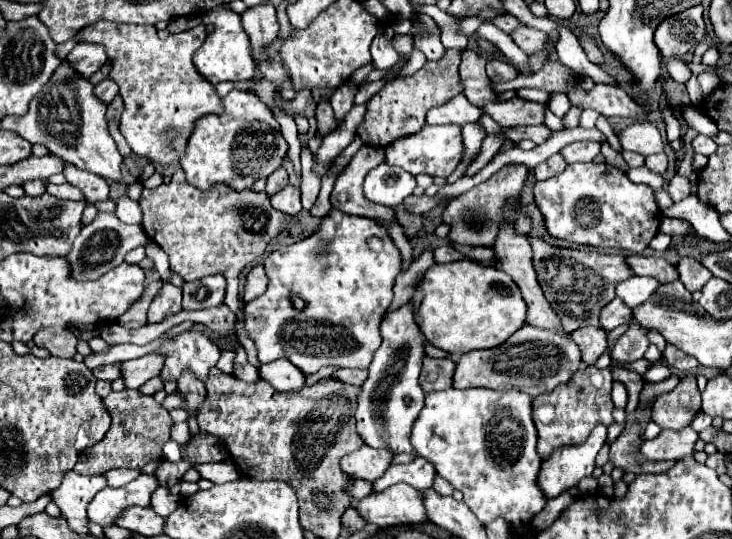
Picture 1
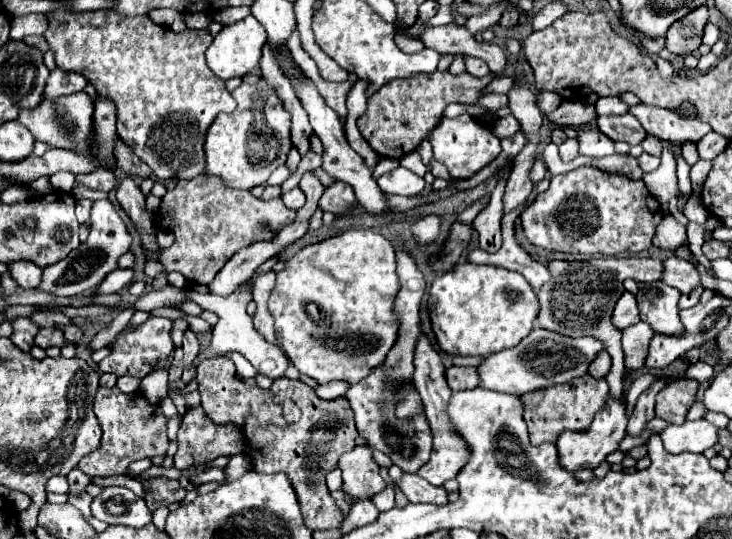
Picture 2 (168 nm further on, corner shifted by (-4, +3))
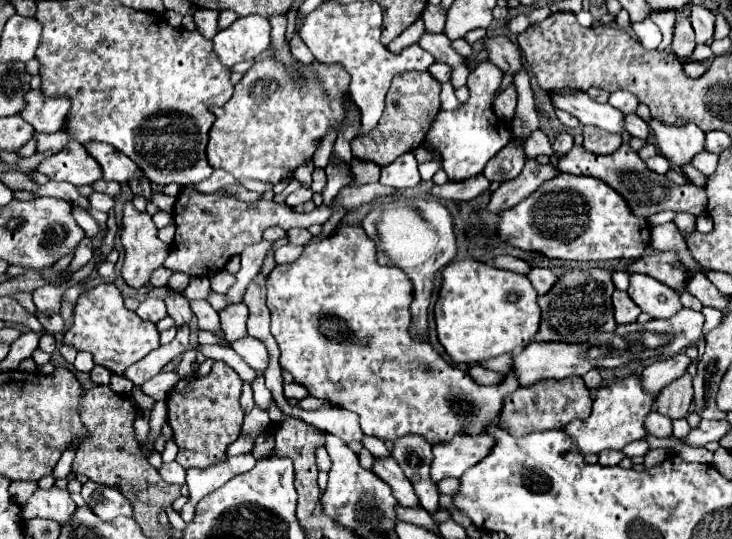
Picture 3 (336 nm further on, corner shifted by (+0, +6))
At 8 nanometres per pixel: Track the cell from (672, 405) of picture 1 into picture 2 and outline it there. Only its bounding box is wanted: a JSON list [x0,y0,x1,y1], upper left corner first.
[656,378,698,424]

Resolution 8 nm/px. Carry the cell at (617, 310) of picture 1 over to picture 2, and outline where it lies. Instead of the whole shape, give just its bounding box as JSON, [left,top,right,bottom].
[612,292,640,330]

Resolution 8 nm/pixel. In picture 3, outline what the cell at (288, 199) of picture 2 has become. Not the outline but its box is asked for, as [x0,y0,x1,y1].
[286,189,312,207]

